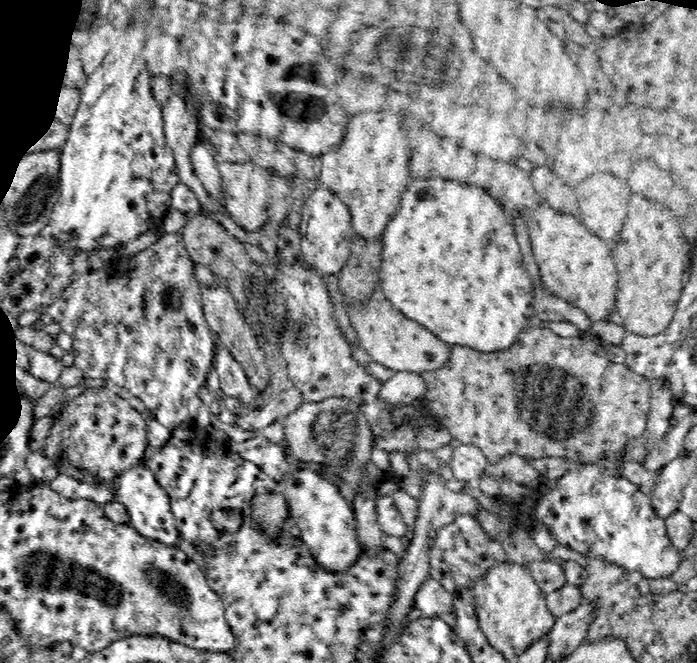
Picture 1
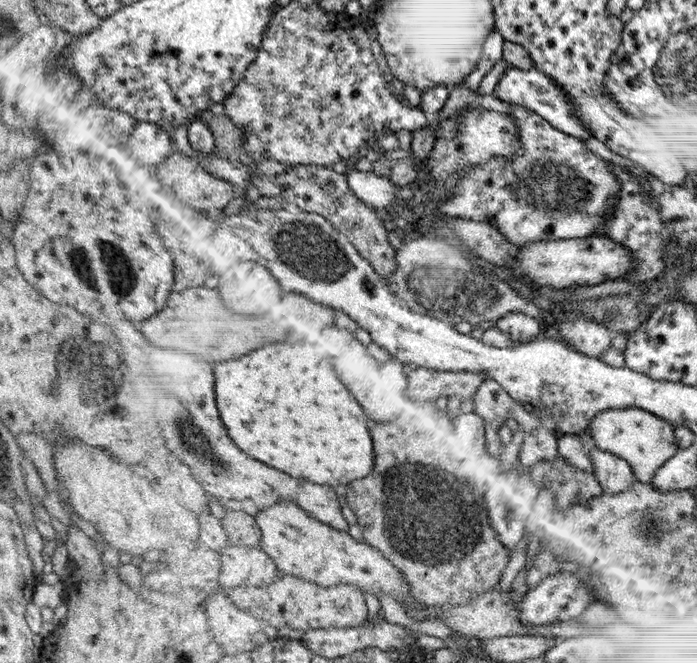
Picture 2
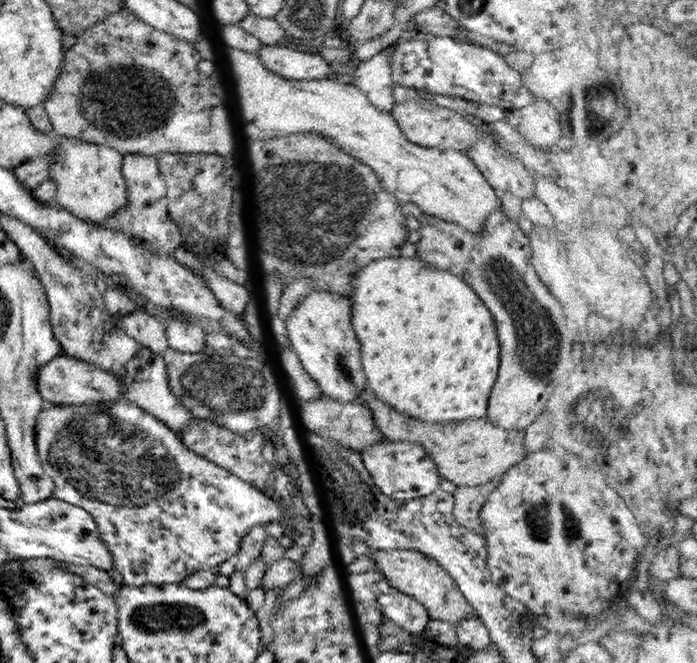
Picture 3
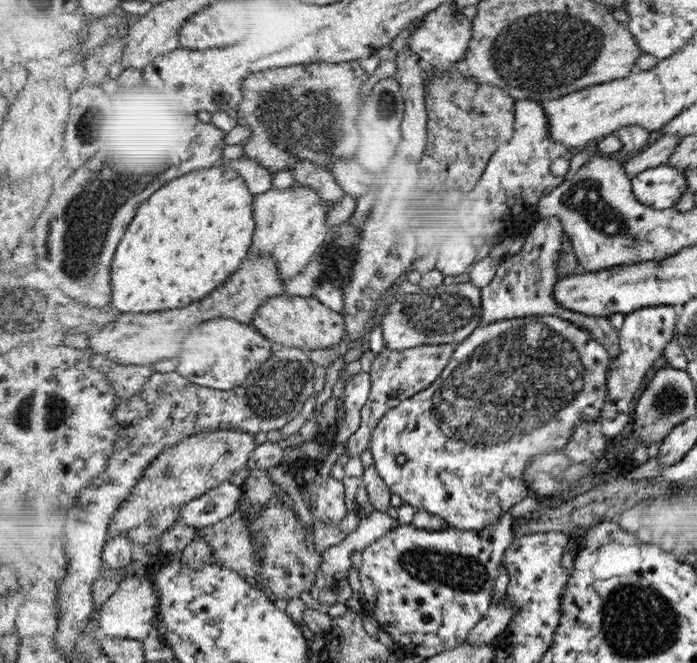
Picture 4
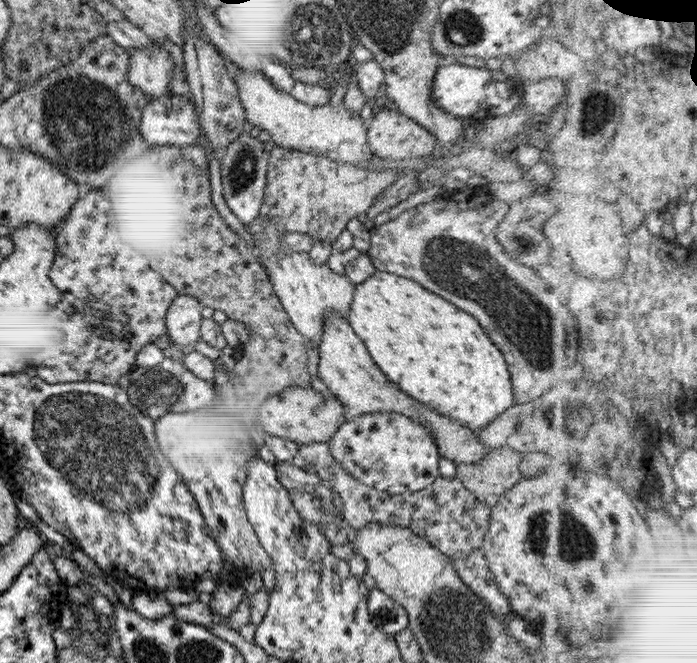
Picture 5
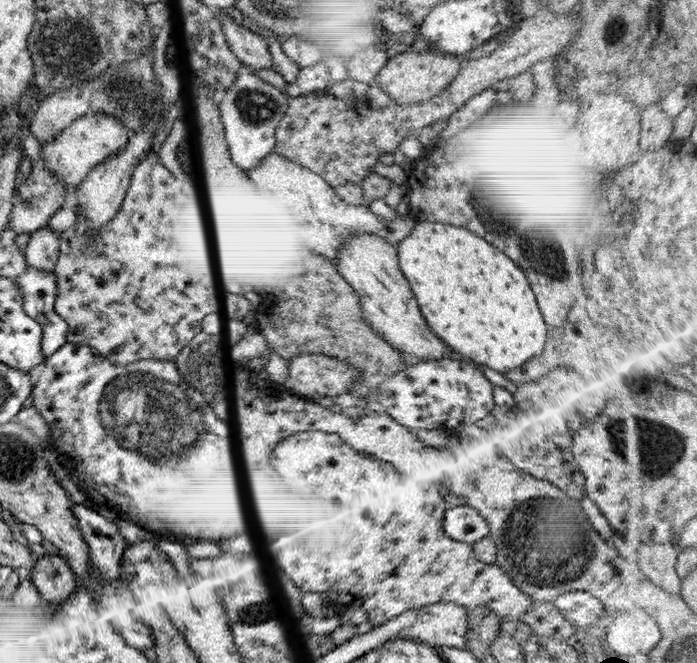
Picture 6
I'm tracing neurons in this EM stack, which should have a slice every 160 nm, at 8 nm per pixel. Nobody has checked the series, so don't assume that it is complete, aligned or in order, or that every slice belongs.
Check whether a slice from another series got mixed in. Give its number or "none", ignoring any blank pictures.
none

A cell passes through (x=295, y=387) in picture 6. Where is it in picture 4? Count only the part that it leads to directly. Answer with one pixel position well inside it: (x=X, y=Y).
(x=296, y=321)

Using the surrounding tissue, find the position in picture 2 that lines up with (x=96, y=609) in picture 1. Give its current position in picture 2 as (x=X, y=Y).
(x=594, y=27)

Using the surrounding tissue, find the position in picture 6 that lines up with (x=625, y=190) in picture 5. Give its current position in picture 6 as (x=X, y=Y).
(x=642, y=95)

